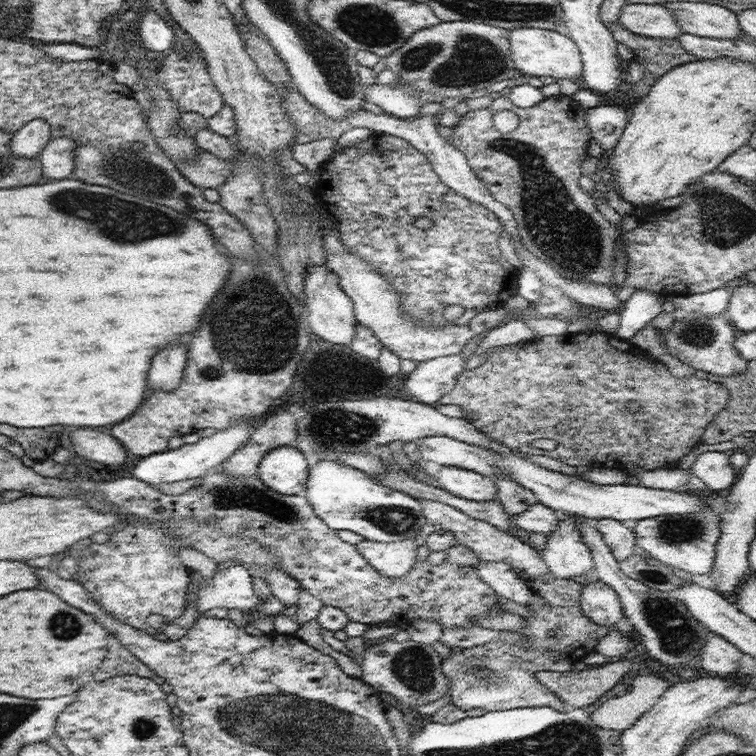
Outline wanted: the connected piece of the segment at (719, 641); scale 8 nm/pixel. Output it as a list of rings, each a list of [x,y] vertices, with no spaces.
[[[710,632],[701,650],[701,664],[704,670],[719,676],[742,671],[740,657],[743,652],[722,636]]]

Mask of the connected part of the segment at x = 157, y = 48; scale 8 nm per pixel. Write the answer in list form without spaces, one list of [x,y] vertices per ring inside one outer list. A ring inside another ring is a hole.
[[[144,10],[139,27],[140,44],[152,55],[161,56],[174,44],[174,31],[168,22],[155,11]]]

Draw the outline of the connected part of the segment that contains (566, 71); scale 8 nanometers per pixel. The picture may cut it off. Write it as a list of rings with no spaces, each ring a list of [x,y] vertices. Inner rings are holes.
[[[515,28],[508,34],[510,52],[514,64],[524,75],[552,76],[555,79],[562,77],[567,79],[581,78],[583,62],[578,46],[568,35],[559,34],[555,30],[543,28]]]

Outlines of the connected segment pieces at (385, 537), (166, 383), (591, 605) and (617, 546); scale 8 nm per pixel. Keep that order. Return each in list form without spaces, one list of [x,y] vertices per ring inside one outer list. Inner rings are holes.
[[[319,460],[315,466],[309,467],[304,496],[310,501],[315,514],[332,530],[351,530],[366,540],[376,542],[396,542],[404,539],[419,540],[429,531],[426,517],[422,512],[422,505],[417,499],[405,492],[382,484],[373,475],[341,462]]]
[[[178,342],[162,348],[162,352],[158,352],[152,360],[152,368],[148,372],[148,386],[164,392],[178,388],[186,369],[186,360],[186,344]]]
[[[600,579],[582,589],[579,601],[583,613],[593,623],[609,628],[624,617],[617,592]]]
[[[603,517],[593,523],[619,563],[625,561],[635,551],[637,546],[635,531],[624,526],[624,522]]]

